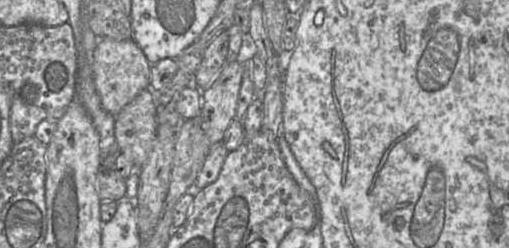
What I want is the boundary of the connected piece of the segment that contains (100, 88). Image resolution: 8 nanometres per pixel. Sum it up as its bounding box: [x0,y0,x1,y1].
[93,39,151,116]

